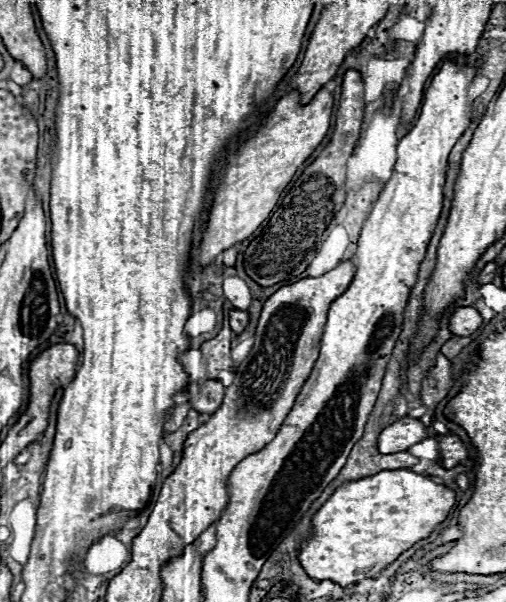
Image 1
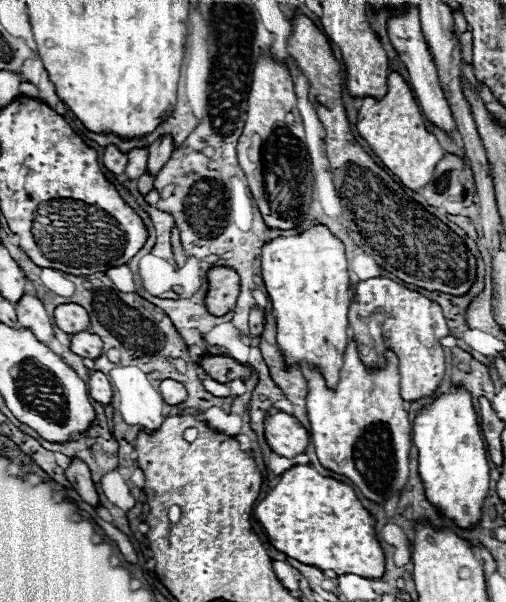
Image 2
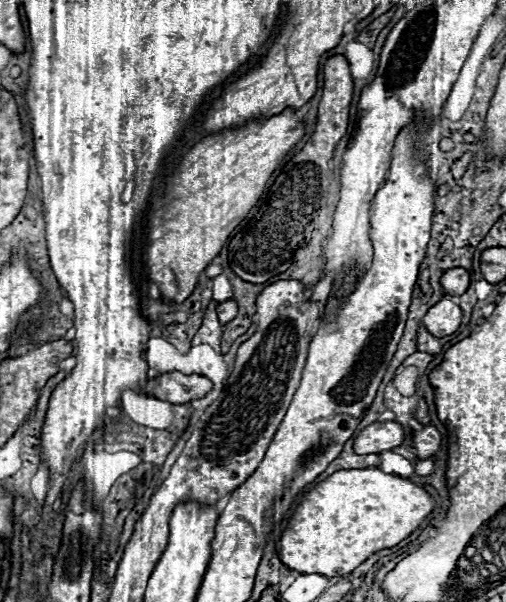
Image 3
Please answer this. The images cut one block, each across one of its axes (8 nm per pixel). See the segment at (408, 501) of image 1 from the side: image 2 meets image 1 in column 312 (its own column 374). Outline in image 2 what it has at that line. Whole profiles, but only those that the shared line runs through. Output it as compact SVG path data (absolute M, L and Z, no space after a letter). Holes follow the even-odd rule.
M292 466L282 480L254 508L270 544L304 564L336 574L382 578L386 570L384 550L376 538L376 518L362 506L352 486L318 474L312 466Z

